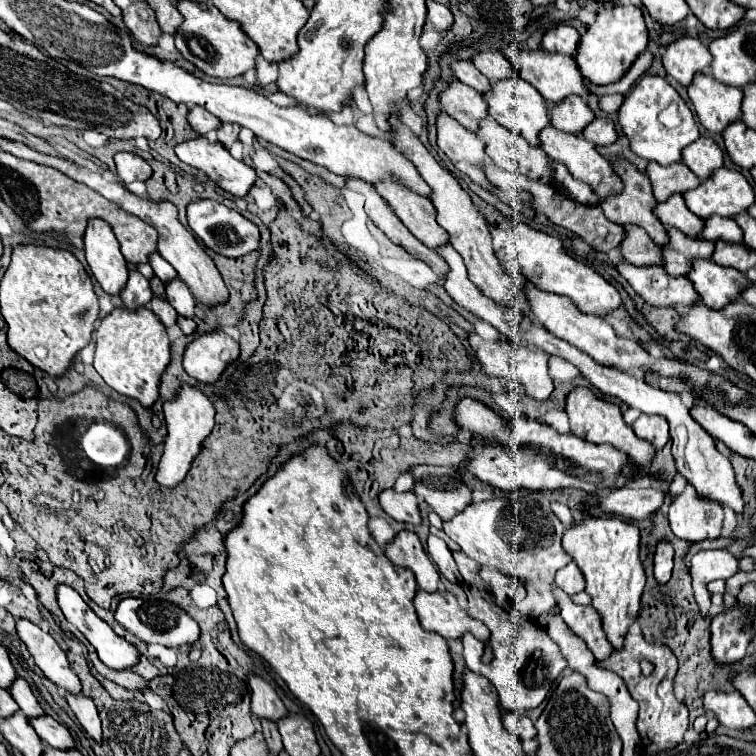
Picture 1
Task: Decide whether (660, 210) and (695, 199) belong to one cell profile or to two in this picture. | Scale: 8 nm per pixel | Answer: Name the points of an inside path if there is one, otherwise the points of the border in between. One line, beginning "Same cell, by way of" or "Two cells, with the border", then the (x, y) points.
Two cells, with the border (682, 194), (685, 204), (687, 205), (687, 208), (691, 210), (693, 214), (696, 214), (696, 217), (702, 218), (704, 221)

